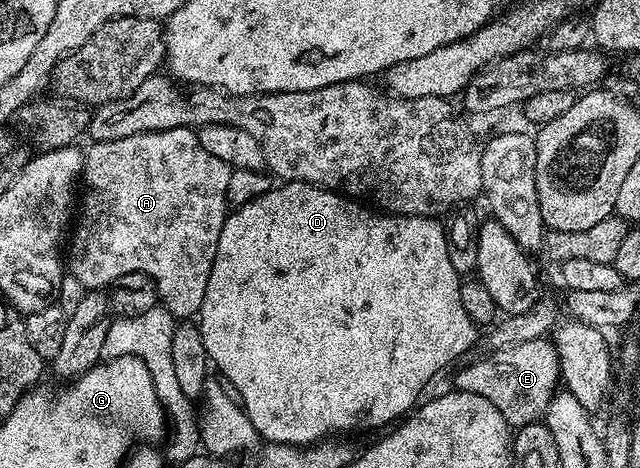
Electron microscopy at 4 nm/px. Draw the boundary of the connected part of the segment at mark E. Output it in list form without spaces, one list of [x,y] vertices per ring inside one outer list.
[[[551,338],[522,341],[522,345],[490,351],[479,357],[481,359],[473,363],[463,364],[465,367],[456,375],[455,390],[486,397],[486,401],[506,417],[509,428],[525,427],[543,420],[546,405],[550,405],[550,397],[556,394],[561,382],[559,357]]]

